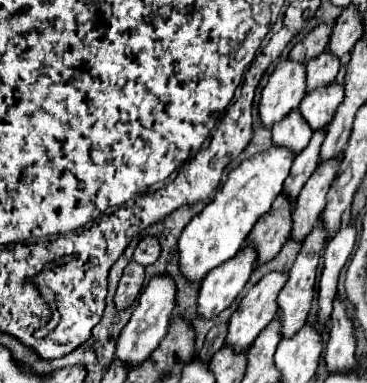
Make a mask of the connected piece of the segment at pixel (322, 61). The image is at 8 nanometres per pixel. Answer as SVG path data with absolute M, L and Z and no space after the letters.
M323 53L315 59L311 59L311 63L307 63L307 93L315 91L319 87L327 87L335 81L337 71L339 71L341 61L331 57L331 53Z

